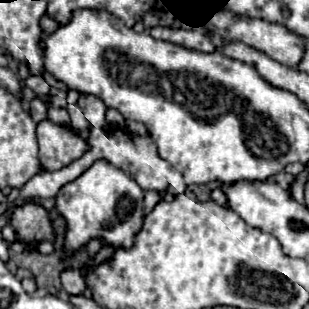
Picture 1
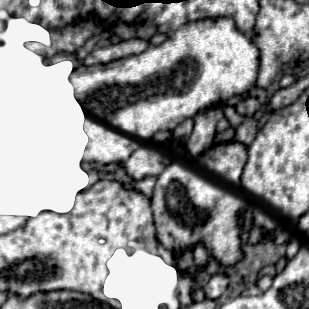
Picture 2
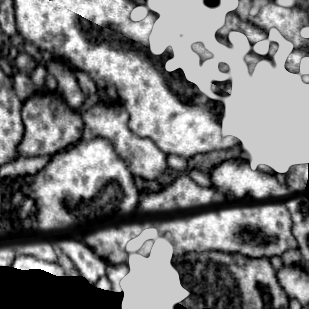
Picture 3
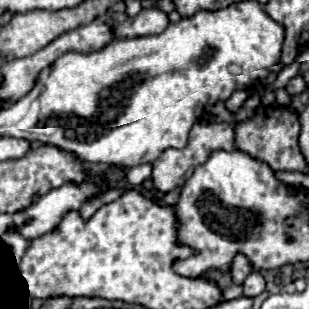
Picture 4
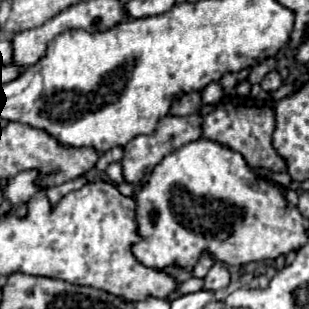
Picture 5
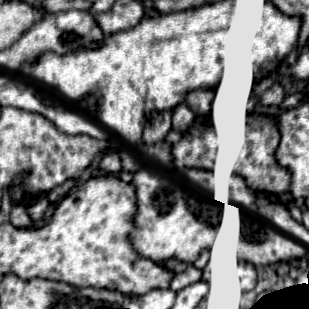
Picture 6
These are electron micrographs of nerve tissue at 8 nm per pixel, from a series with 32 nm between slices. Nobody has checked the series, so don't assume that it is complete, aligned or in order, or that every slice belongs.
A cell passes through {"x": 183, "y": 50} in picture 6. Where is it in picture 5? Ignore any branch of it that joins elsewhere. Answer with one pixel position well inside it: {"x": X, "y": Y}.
{"x": 101, "y": 90}

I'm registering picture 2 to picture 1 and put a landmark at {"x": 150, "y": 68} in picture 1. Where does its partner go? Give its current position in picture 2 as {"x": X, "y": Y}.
{"x": 148, "y": 77}

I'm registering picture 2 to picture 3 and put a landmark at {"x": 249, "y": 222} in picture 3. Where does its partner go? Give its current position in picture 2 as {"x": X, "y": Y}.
{"x": 33, "y": 258}

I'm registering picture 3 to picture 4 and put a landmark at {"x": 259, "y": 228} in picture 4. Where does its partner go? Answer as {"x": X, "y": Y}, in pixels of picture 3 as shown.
{"x": 58, "y": 218}

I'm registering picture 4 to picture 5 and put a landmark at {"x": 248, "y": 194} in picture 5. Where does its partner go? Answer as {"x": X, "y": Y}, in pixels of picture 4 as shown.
{"x": 280, "y": 201}

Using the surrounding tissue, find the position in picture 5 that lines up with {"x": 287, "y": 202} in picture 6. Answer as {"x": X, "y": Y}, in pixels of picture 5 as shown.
{"x": 285, "y": 184}

